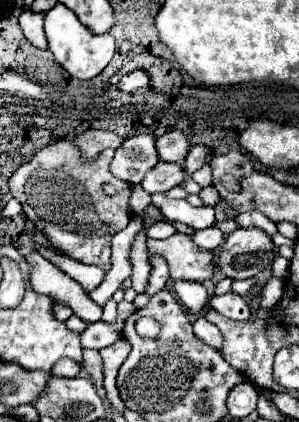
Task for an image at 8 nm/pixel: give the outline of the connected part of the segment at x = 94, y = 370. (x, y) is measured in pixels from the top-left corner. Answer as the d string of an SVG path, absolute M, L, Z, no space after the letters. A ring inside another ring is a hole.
M83 349L83 369L91 375L95 387L97 387L97 393L105 399L105 389L103 389L103 363L101 363L99 351Z

